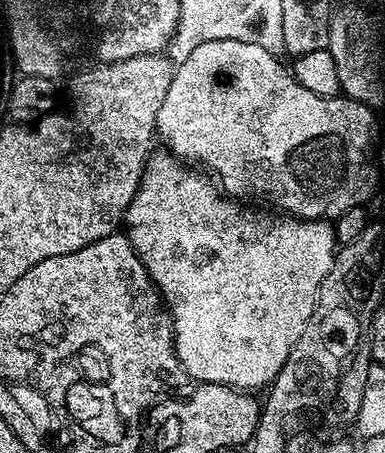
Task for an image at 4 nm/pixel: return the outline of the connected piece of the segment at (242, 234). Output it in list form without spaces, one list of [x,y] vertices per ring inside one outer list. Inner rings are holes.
[[[160,148],[157,154],[156,151],[149,153],[148,161],[144,164],[144,175],[140,177],[138,184],[138,192],[128,206],[126,233],[130,244],[138,252],[142,264],[148,269],[148,274],[156,283],[156,287],[160,289],[164,305],[168,307],[168,313],[172,316],[172,330],[176,333],[176,355],[189,379],[196,384],[209,382],[210,384],[231,386],[235,391],[256,392],[259,386],[261,388],[267,387],[275,380],[278,372],[286,364],[294,344],[298,344],[298,336],[302,336],[302,332],[316,307],[318,292],[322,288],[322,280],[326,280],[336,259],[338,241],[333,230],[333,223],[328,220],[305,220],[293,216],[276,216],[280,218],[272,218],[269,222],[262,223],[261,226],[255,226],[254,223],[244,219],[239,201],[225,196],[221,187],[207,173],[204,175],[199,172],[204,173],[185,164],[167,149]]]

